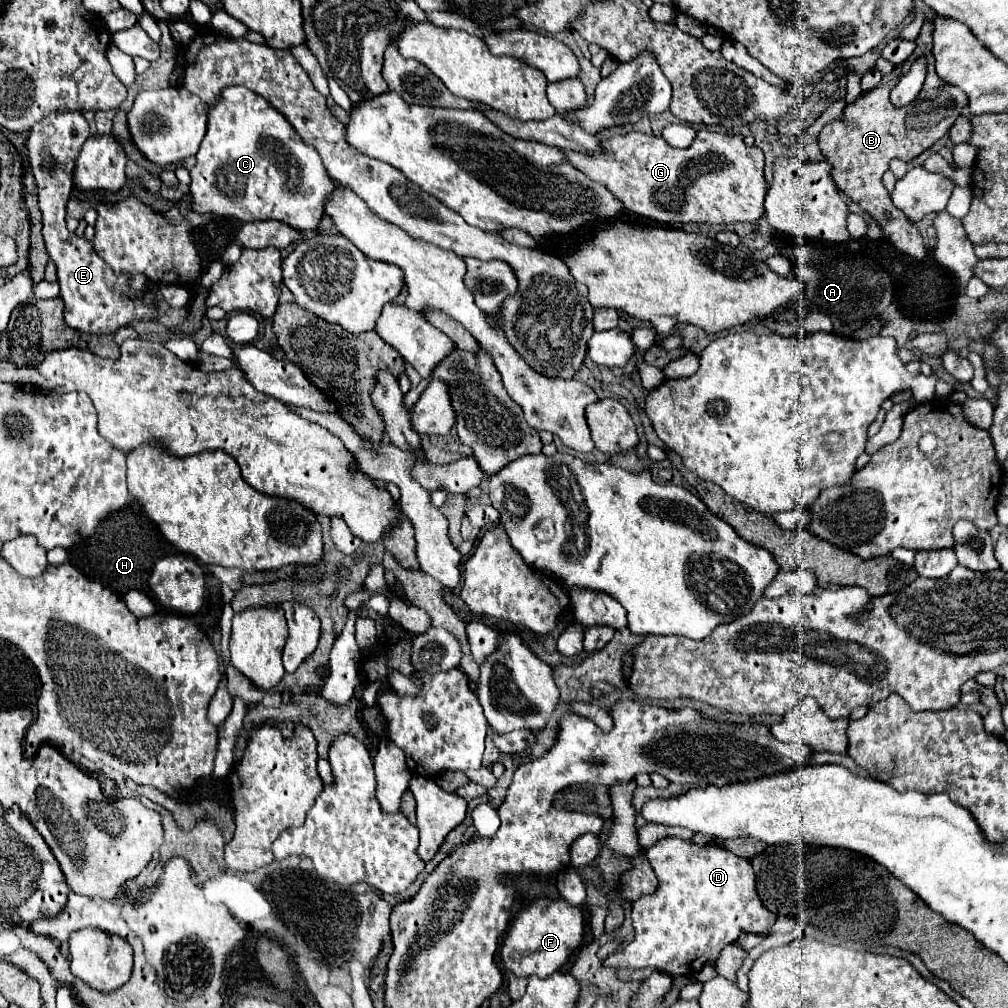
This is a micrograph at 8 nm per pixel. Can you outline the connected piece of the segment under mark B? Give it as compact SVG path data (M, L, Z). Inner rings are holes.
M926 22L920 30L920 36L916 38L916 50L910 54L910 58L906 62L902 62L898 66L898 76L904 76L918 58L926 60L928 72L926 72L926 82L920 92L920 96L926 96L926 98L918 98L918 100L910 102L908 106L896 108L888 100L888 94L896 84L896 80L892 80L888 84L882 84L882 86L866 92L856 102L848 104L844 108L842 118L828 122L818 136L820 150L826 156L826 162L832 164L832 178L834 178L836 186L852 202L856 202L866 214L870 214L876 220L876 224L882 228L884 238L896 250L900 250L902 254L908 254L916 260L922 260L926 256L922 234L892 204L890 194L882 186L882 174L888 170L890 160L900 158L900 160L908 162L908 160L916 158L920 152L924 152L926 148L930 148L936 140L946 136L950 126L956 122L956 118L968 104L968 98L962 90L944 84L936 76L934 58L932 58L930 50L932 50L932 24ZM884 214L890 214L892 218L886 220Z

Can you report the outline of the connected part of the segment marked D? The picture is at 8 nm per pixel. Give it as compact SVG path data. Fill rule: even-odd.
M666 836L660 838L654 846L646 850L646 858L658 878L658 886L652 894L644 894L632 902L632 924L636 930L636 938L624 946L624 950L608 956L604 966L610 968L630 968L640 970L652 966L670 976L680 974L698 974L706 964L714 964L720 956L720 950L732 944L742 934L758 934L768 936L776 922L776 914L772 914L758 898L756 892L756 876L752 864L722 846L694 846L686 840Z

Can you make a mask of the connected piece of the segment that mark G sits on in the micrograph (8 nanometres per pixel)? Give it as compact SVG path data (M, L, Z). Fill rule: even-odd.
M700 130L694 144L684 150L672 148L664 136L648 136L640 132L614 136L602 144L604 154L600 154L600 158L588 158L588 154L568 154L568 162L572 162L576 170L588 174L592 182L600 182L604 188L608 188L626 212L656 220L660 224L756 222L764 214L764 154L756 146L746 146L742 136L724 136L718 132Z

